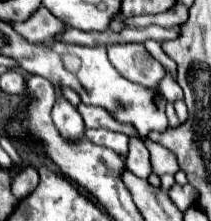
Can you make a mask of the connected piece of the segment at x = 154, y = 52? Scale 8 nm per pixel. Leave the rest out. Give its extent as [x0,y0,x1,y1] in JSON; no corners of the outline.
[145,40,177,81]

